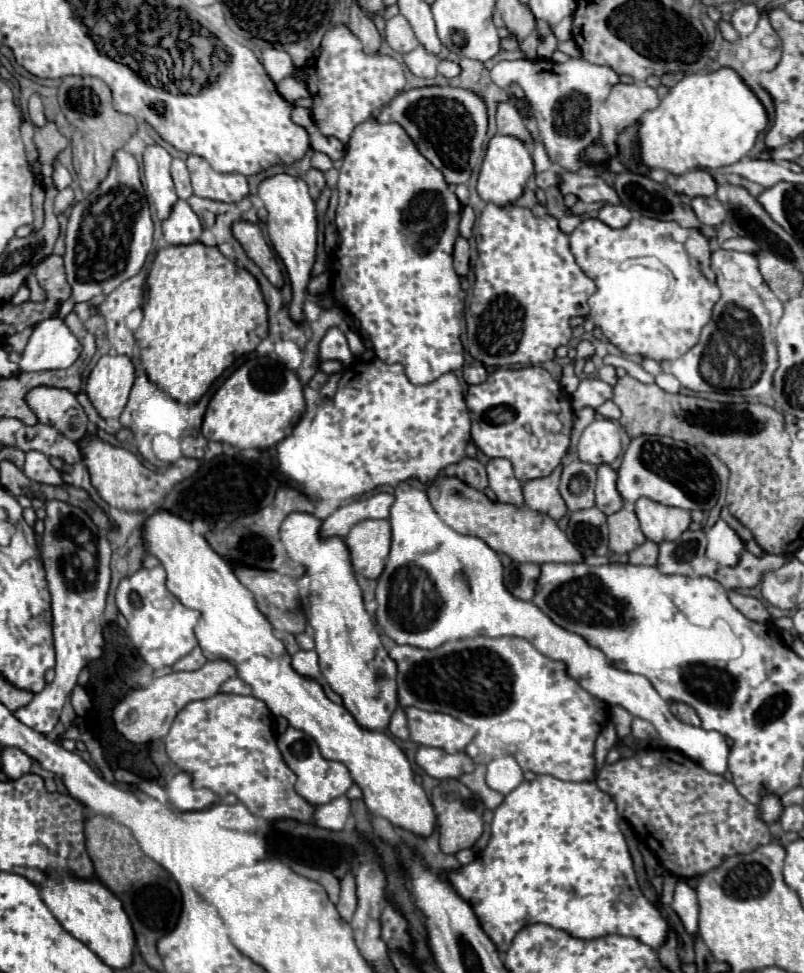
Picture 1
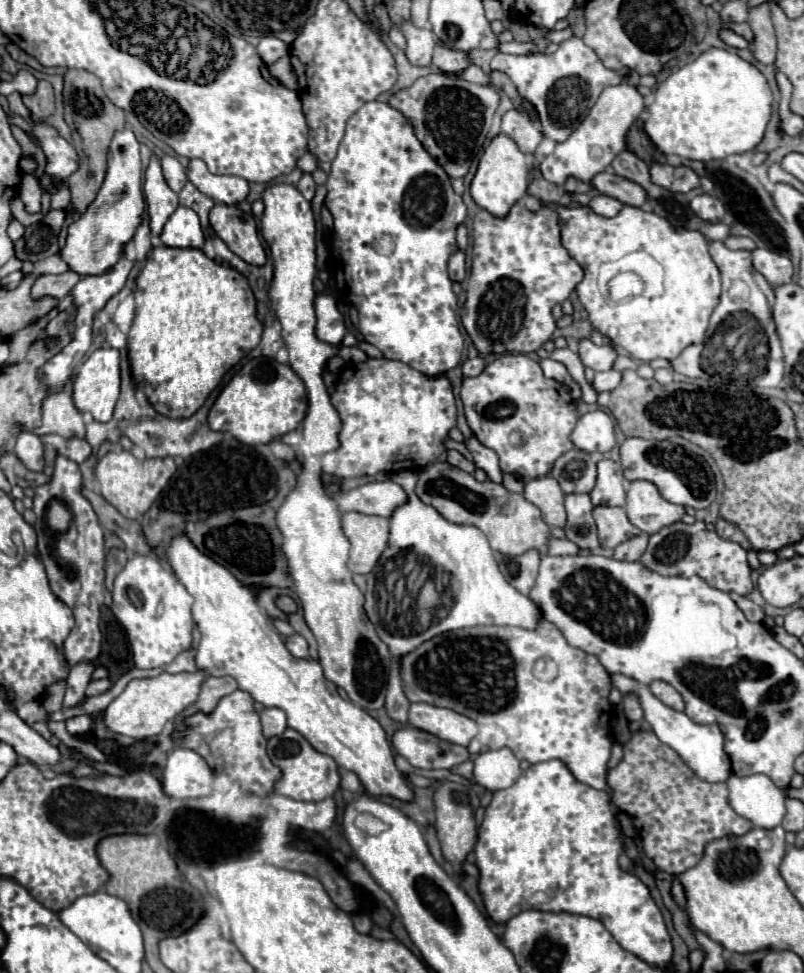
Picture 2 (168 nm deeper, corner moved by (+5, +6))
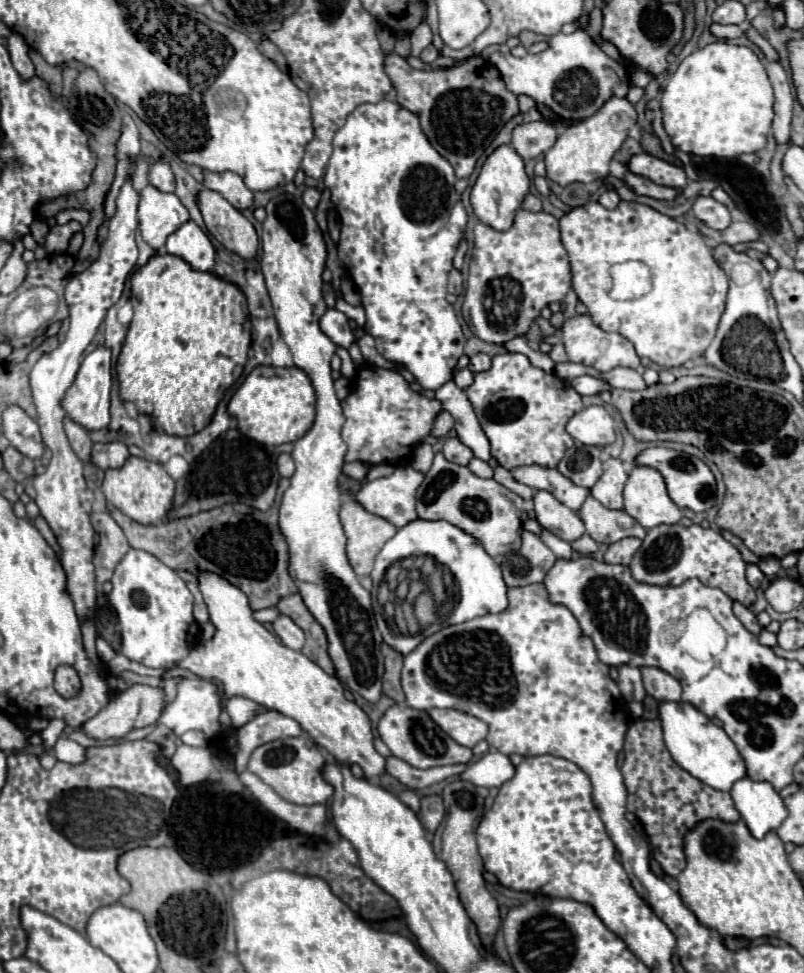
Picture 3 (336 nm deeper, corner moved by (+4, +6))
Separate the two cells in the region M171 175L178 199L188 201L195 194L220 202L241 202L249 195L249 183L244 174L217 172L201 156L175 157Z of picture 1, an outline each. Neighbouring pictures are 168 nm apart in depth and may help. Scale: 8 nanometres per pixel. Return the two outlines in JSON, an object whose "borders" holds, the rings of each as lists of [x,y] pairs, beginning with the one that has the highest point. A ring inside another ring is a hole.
{"borders":[[[[187,156],[193,194],[220,202],[241,202],[249,195],[249,183],[244,174],[217,172],[201,156]]],[[[175,157],[171,165],[171,175],[178,199],[188,201],[193,195],[190,173],[186,162],[181,157]]]]}

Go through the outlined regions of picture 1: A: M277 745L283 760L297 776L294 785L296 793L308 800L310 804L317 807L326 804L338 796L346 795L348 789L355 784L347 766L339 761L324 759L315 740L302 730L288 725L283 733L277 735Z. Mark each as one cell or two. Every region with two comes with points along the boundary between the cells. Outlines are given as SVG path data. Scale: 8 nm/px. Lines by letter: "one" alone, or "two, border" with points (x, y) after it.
A: one

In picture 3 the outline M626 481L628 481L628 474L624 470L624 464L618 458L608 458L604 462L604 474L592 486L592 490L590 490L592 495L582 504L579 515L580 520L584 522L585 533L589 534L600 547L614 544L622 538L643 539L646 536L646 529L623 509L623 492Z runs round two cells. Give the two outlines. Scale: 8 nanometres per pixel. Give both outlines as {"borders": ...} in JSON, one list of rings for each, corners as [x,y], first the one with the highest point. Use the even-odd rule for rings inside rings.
{"borders":[[[[608,458],[604,462],[604,474],[592,486],[590,492],[606,508],[623,509],[623,492],[626,481],[628,481],[628,474],[624,470],[624,464],[618,458]]],[[[592,495],[582,504],[579,515],[580,520],[584,522],[585,533],[600,547],[606,547],[627,537],[643,539],[647,533],[646,529],[624,509],[606,508]]]]}

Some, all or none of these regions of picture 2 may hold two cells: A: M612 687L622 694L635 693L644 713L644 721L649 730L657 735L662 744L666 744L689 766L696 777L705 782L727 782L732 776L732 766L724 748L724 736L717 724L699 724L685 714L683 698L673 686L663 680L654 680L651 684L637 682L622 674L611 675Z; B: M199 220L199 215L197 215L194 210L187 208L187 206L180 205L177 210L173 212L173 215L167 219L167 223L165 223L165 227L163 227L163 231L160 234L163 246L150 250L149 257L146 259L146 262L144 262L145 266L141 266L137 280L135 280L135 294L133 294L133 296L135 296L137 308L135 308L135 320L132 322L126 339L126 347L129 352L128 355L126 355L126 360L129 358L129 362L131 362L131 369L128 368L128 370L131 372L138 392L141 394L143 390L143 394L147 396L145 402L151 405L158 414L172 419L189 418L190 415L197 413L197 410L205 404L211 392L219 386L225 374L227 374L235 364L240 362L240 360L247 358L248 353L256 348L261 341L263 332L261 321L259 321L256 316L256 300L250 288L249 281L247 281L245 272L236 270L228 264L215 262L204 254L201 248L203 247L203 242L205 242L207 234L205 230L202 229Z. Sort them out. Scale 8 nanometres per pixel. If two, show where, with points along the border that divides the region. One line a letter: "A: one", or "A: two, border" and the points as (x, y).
A: two, border (648, 685), (648, 689), (664, 703), (674, 709), (683, 711)
B: two, border (163, 245), (182, 247), (200, 249)

